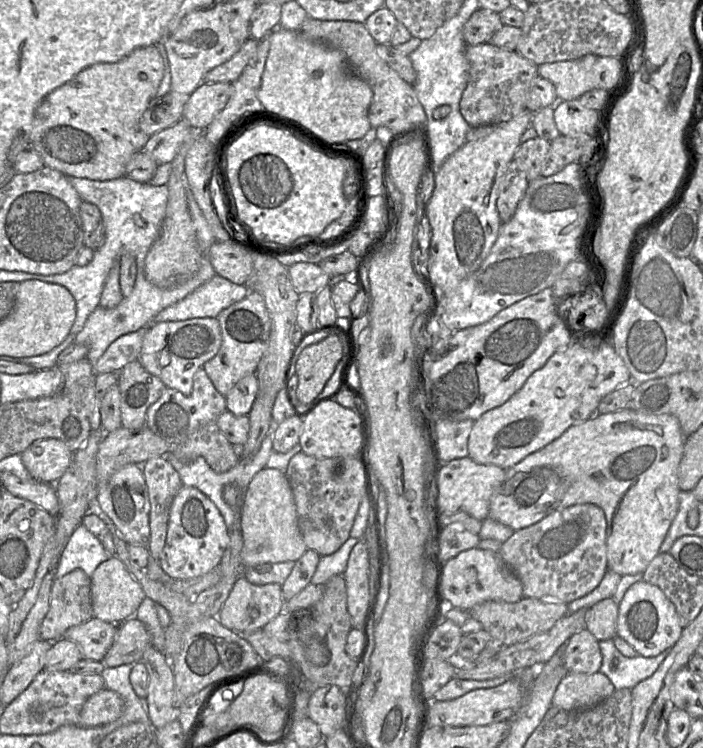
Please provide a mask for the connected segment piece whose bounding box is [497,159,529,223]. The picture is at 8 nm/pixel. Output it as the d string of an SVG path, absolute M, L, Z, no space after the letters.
M511 160L499 188L497 210L501 223L508 222L525 196L528 180L516 160Z

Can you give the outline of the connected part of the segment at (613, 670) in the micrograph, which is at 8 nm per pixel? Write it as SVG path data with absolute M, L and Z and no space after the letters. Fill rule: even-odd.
M613 639L599 641L602 654L602 664L599 669L612 682L615 690L624 688L632 689L640 681L651 676L667 656L669 650L665 650L654 657L636 655L624 656L615 646ZM618 659L616 667L612 660Z

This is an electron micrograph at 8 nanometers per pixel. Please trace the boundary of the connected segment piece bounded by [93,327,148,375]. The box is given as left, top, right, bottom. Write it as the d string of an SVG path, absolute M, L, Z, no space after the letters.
M143 327L117 338L93 366L94 375L115 372L118 373L128 363L138 359L143 337L148 327Z

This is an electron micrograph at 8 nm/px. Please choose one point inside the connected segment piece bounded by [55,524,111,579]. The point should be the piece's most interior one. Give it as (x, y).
(84, 551)

